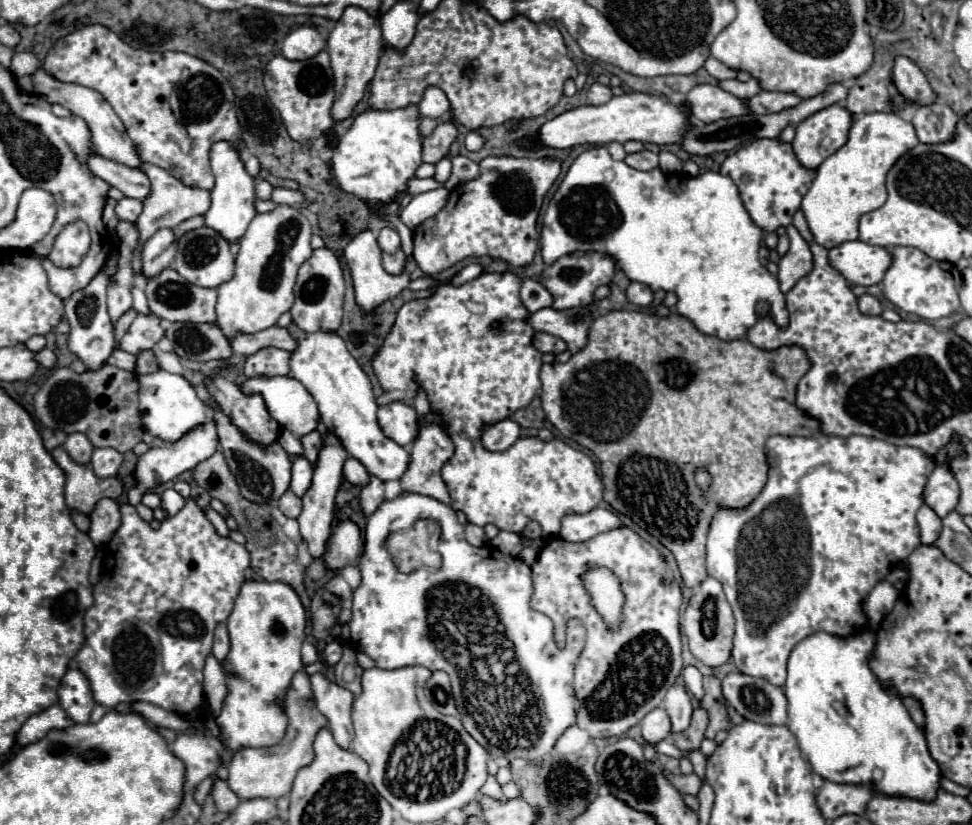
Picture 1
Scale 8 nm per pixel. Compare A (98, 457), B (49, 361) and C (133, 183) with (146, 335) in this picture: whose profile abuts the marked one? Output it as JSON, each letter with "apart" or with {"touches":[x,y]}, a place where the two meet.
{"A":"apart","B":"apart","C":"apart"}

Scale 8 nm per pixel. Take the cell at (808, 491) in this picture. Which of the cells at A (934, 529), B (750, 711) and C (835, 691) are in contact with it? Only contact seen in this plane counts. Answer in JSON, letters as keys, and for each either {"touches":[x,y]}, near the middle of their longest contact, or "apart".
{"A":{"touches":[917,522]},"B":{"touches":[760,677]},"C":{"touches":[810,635]}}

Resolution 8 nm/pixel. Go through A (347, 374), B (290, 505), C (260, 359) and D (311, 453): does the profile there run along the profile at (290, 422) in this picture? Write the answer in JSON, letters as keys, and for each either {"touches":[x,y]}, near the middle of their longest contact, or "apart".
{"A":{"touches":[309,393]},"B":"apart","C":{"touches":[267,376]},"D":{"touches":[307,433]}}

